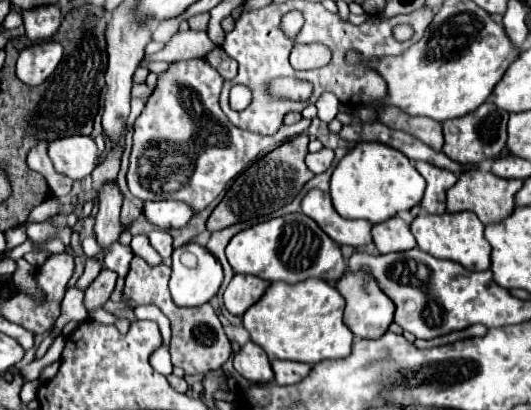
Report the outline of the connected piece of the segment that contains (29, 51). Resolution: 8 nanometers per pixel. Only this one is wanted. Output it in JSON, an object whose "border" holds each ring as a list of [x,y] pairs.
{"border":[[[55,41],[26,46],[18,56],[16,76],[28,86],[38,86],[55,71],[62,58],[63,47]]]}

